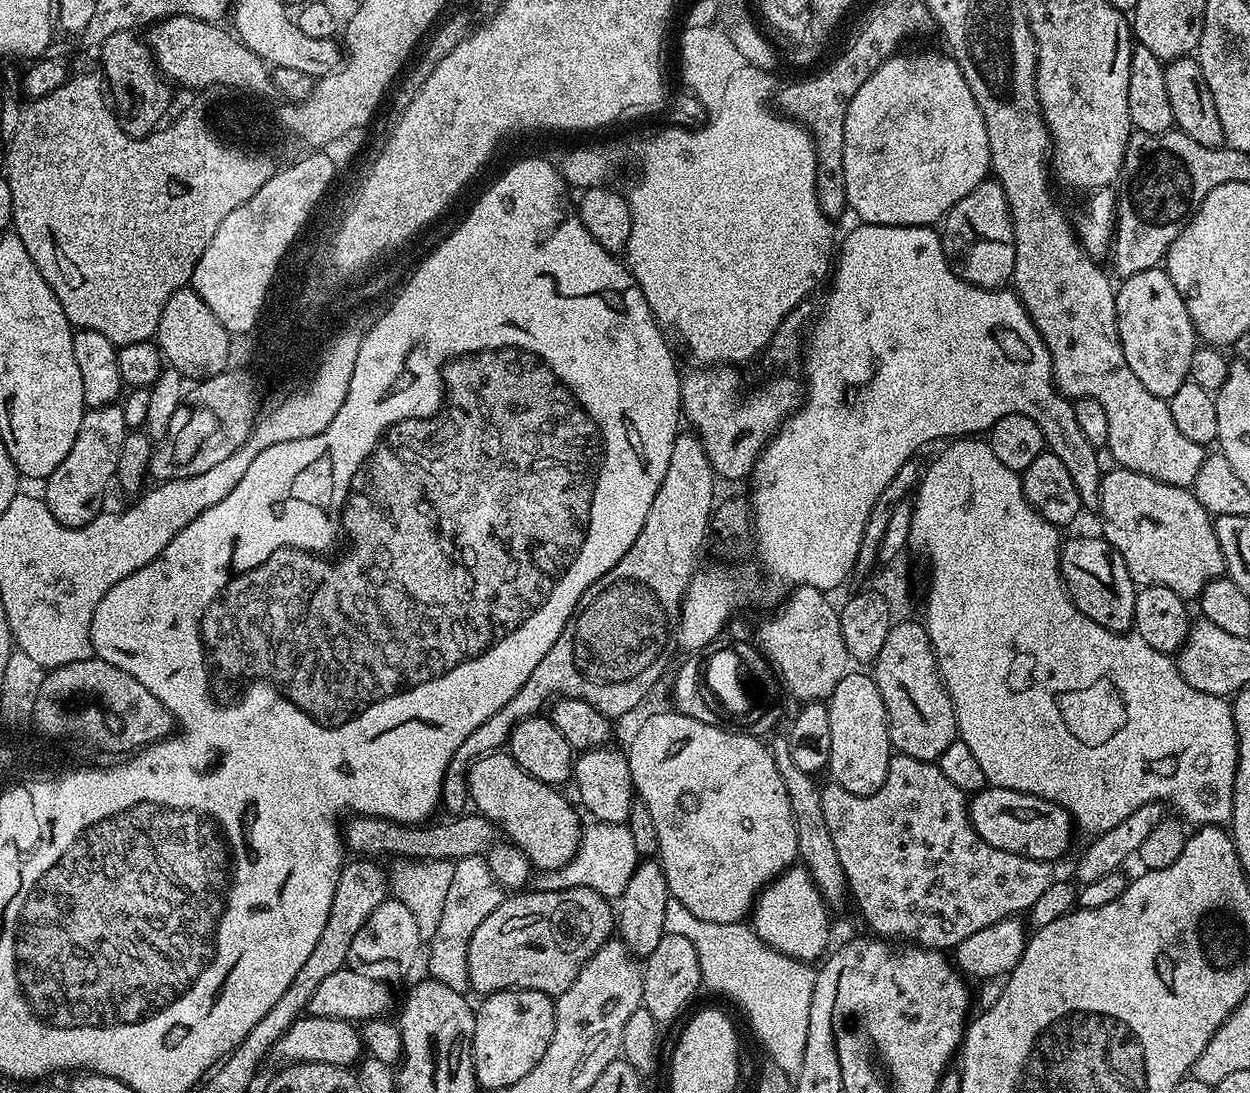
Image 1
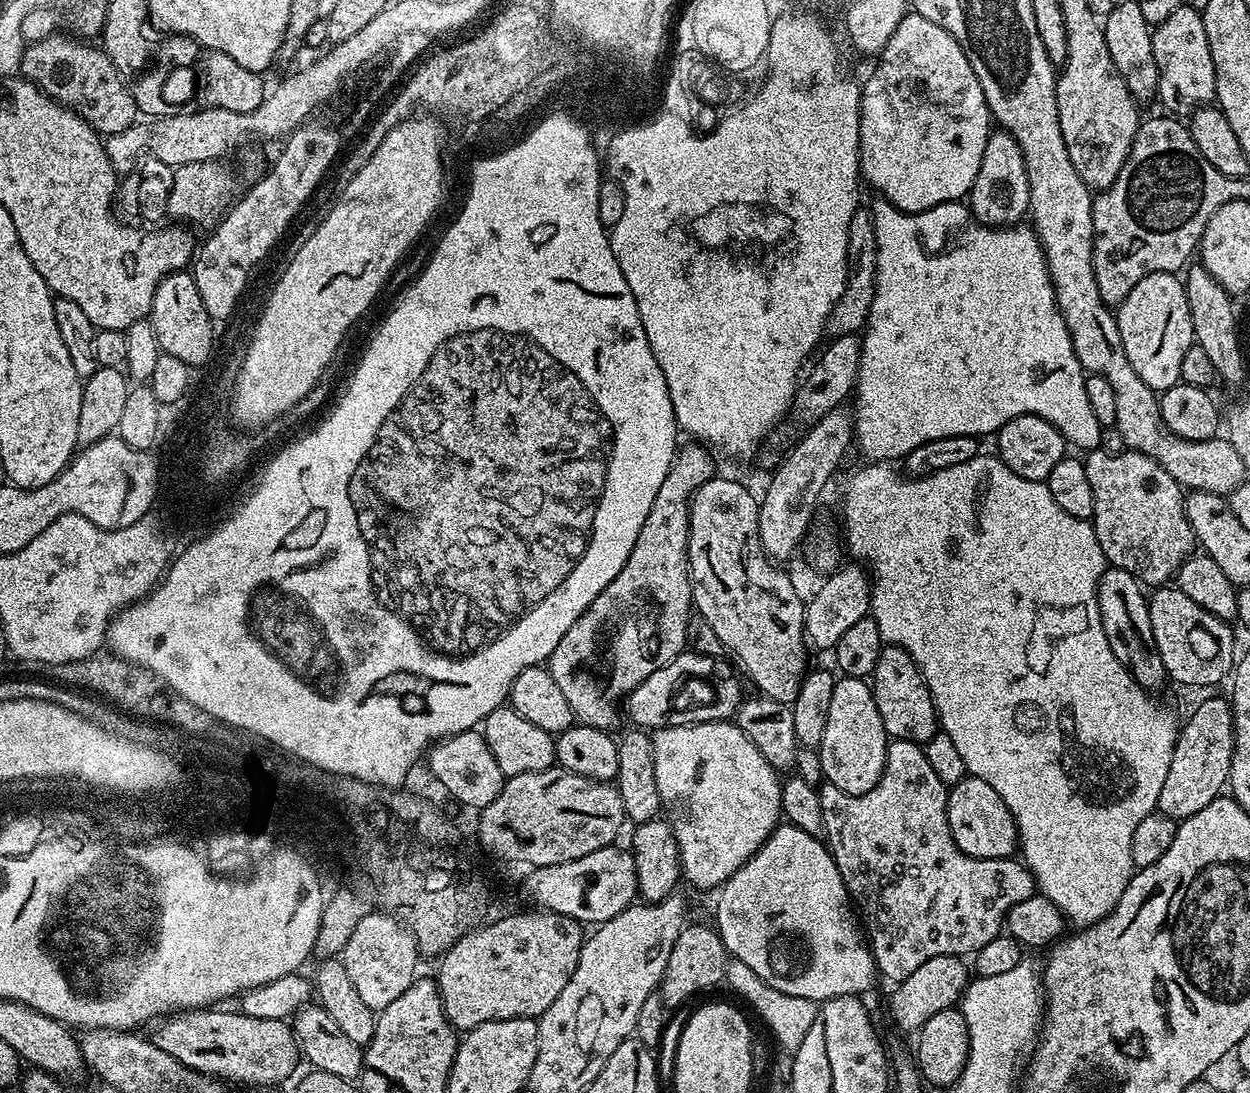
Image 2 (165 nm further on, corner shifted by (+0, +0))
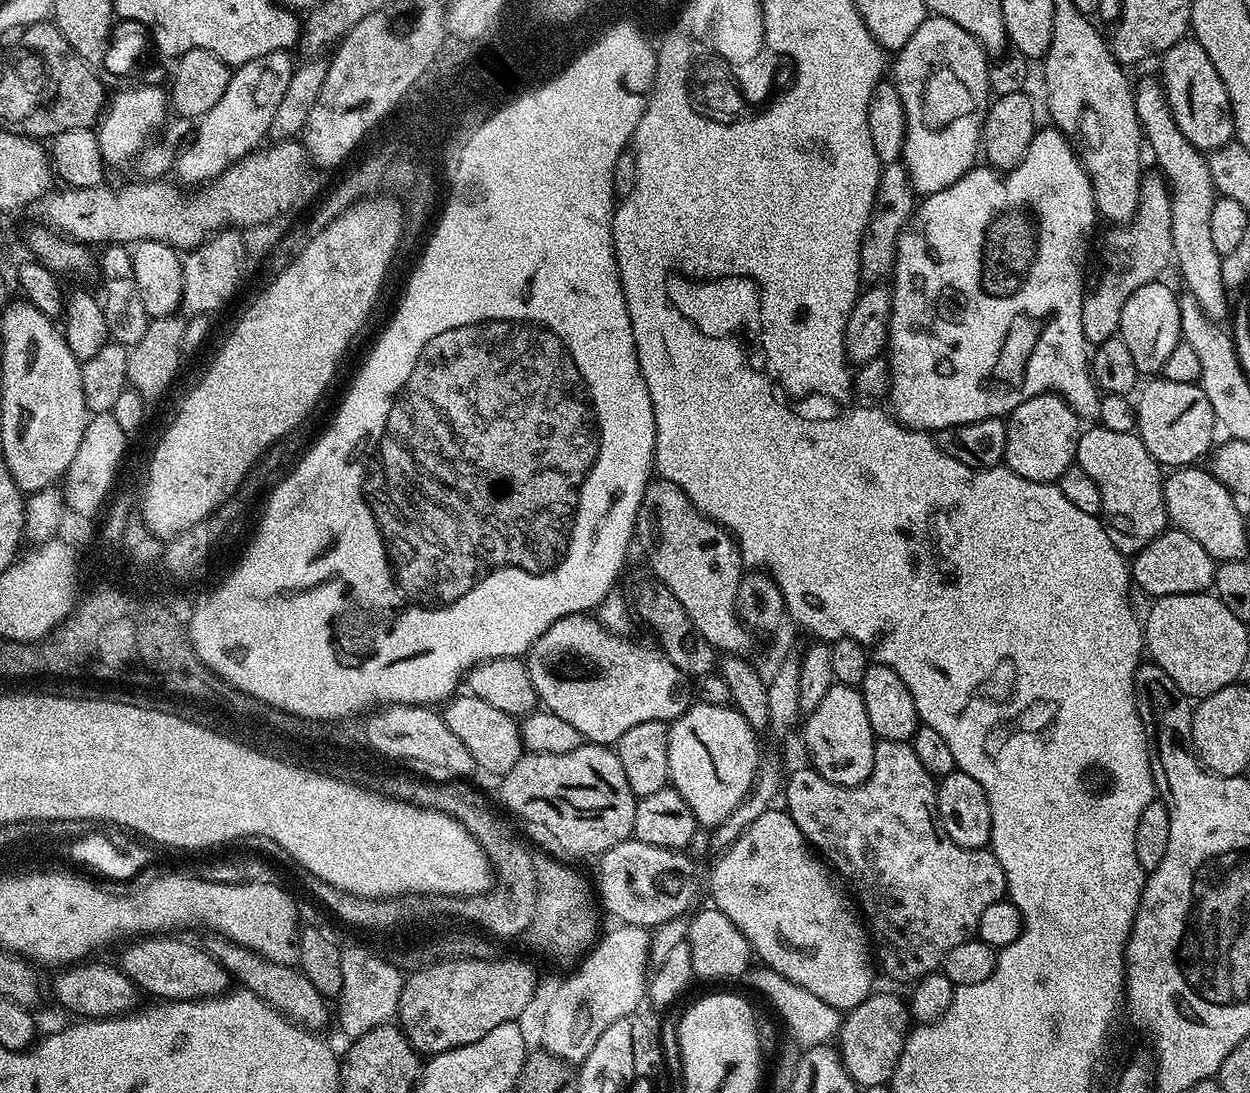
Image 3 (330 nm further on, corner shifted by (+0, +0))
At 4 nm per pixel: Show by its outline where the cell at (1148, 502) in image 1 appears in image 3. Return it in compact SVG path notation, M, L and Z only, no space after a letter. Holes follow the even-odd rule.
M1101 426L1085 427L1078 438L1074 463L1082 470L1086 470L1090 478L1094 478L1094 486L1098 486L1098 494L1102 494L1100 516L1104 529L1106 534L1110 534L1110 542L1114 542L1114 546L1125 558L1131 558L1137 552L1141 552L1155 536L1159 536L1169 527L1164 505L1162 466L1153 458L1150 450L1146 450L1146 446L1135 431L1115 433Z

